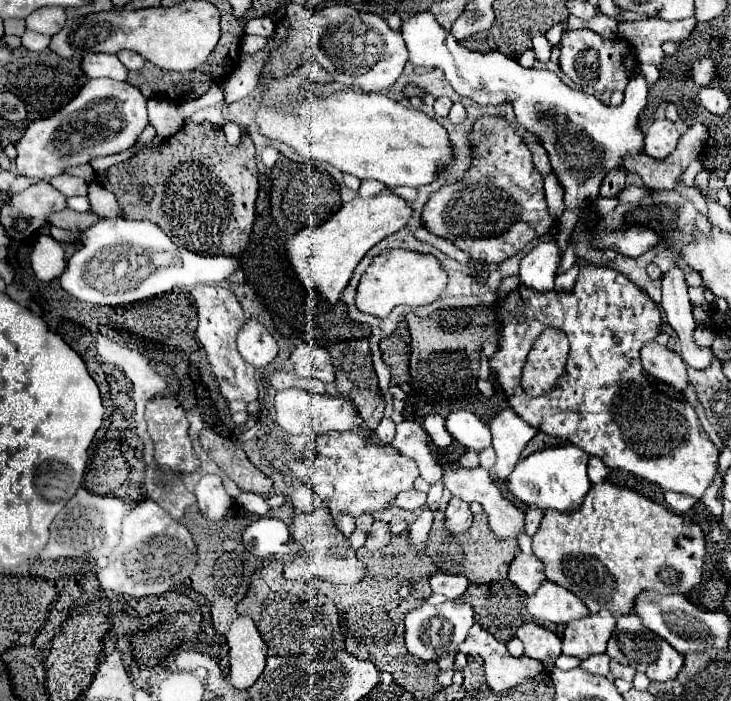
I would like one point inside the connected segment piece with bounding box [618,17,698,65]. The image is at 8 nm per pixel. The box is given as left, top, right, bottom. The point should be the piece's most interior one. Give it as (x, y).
(645, 34)

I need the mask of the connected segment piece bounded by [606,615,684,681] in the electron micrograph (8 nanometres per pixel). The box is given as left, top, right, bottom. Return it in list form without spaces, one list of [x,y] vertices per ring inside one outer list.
[[[628,615],[628,617],[618,617],[616,621],[616,629],[608,641],[608,651],[606,651],[614,661],[622,663],[622,665],[630,665],[634,667],[638,673],[644,673],[650,681],[670,681],[676,679],[682,665],[684,665],[684,655],[676,653],[676,649],[672,649],[672,645],[668,645],[668,641],[664,641],[662,637],[656,637],[656,633],[652,633],[650,629],[646,629],[642,625],[642,619],[636,615]]]

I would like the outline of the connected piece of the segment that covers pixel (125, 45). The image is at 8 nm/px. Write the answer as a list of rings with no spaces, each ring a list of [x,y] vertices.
[[[182,1],[178,5],[172,7],[148,7],[148,9],[138,9],[138,11],[102,11],[102,13],[92,13],[86,17],[78,17],[78,19],[70,19],[66,21],[66,25],[52,37],[50,41],[50,49],[60,55],[60,57],[72,57],[74,51],[80,53],[118,53],[122,49],[134,49],[138,51],[146,61],[156,63],[162,69],[170,69],[170,71],[192,71],[196,67],[200,67],[208,55],[212,53],[212,49],[216,47],[218,39],[220,39],[220,13],[218,9],[208,3],[208,1]]]

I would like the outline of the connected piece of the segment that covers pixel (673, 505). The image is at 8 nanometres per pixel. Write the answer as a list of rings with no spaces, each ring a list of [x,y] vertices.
[[[664,493],[664,499],[666,499],[668,507],[676,513],[686,513],[696,503],[696,497],[682,495],[682,493]]]

